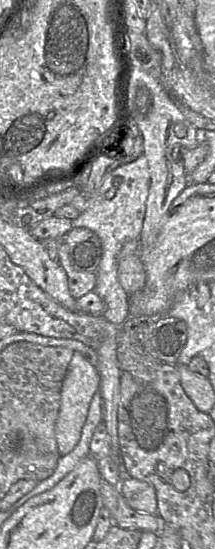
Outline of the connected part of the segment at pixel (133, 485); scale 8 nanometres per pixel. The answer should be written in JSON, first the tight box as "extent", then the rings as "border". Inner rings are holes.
{"extent":[119,478,157,514],"border":[[[126,478],[119,485],[119,492],[133,510],[157,514],[156,491],[151,484],[135,478]]]}

